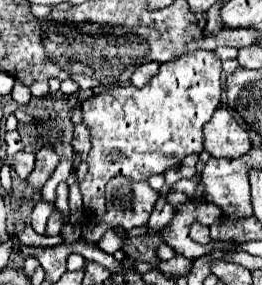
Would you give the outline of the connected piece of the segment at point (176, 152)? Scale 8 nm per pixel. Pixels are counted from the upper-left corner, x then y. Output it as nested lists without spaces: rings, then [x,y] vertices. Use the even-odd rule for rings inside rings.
[[[193,51],[193,53],[181,55],[181,57],[173,59],[173,61],[161,63],[157,75],[155,75],[143,89],[137,89],[137,87],[131,87],[131,85],[129,85],[129,87],[115,87],[115,89],[109,89],[109,91],[105,91],[105,93],[99,93],[99,95],[95,95],[95,97],[83,101],[83,105],[81,105],[81,107],[83,107],[83,123],[89,127],[89,131],[91,131],[91,143],[93,143],[93,147],[91,147],[91,151],[89,151],[89,157],[87,157],[89,171],[87,171],[87,175],[85,175],[85,179],[79,183],[85,211],[87,211],[89,215],[93,215],[93,217],[101,217],[101,215],[105,213],[105,185],[107,185],[107,181],[113,179],[115,175],[125,175],[125,177],[129,177],[129,179],[133,179],[133,181],[147,181],[151,175],[159,175],[159,173],[163,173],[165,169],[169,169],[169,167],[173,167],[173,165],[179,165],[187,155],[191,155],[191,153],[197,153],[197,155],[199,155],[199,153],[203,151],[203,125],[213,117],[213,113],[215,113],[215,109],[219,107],[219,103],[221,103],[221,61],[219,61],[219,57],[217,57],[213,51]],[[115,149],[121,153],[121,157],[119,157],[117,161],[109,161],[107,157],[109,157],[111,151],[115,151]]]

